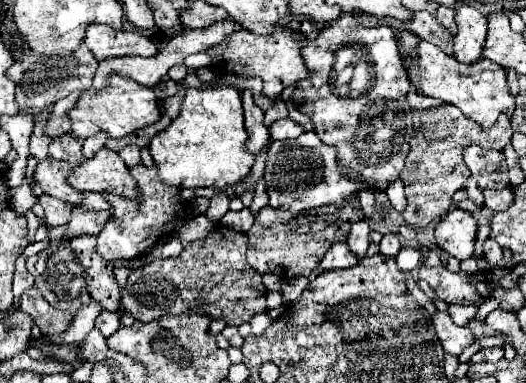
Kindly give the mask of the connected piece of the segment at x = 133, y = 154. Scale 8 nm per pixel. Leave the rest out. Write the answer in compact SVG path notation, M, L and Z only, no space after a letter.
M130 145L130 147L122 149L122 151L120 151L120 157L124 159L124 163L126 163L128 167L136 167L136 165L142 163L142 159L140 159L140 147L138 147L138 145Z

